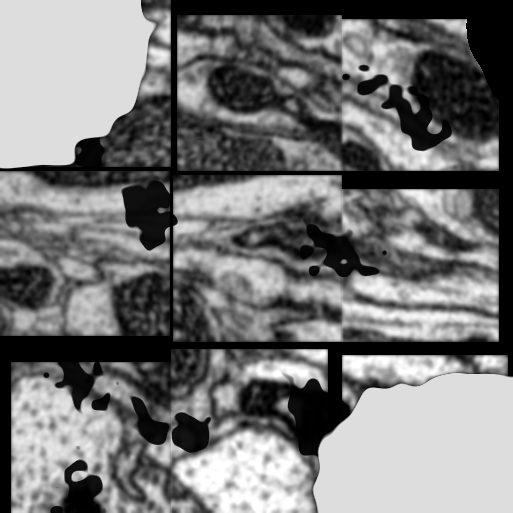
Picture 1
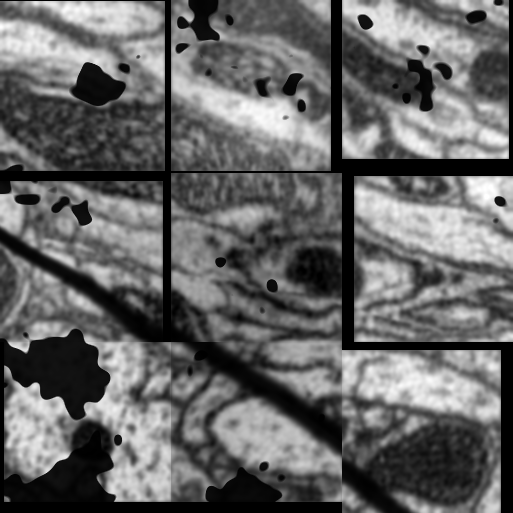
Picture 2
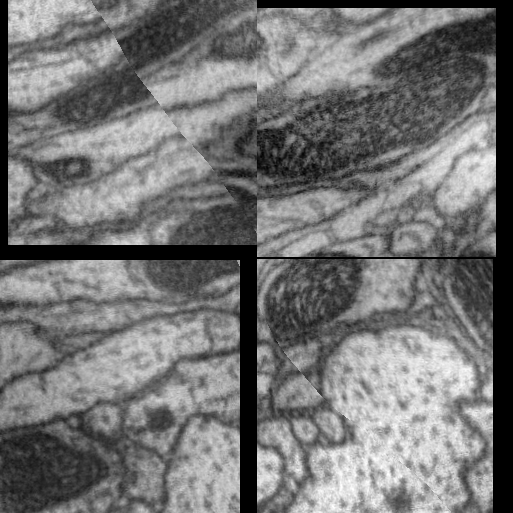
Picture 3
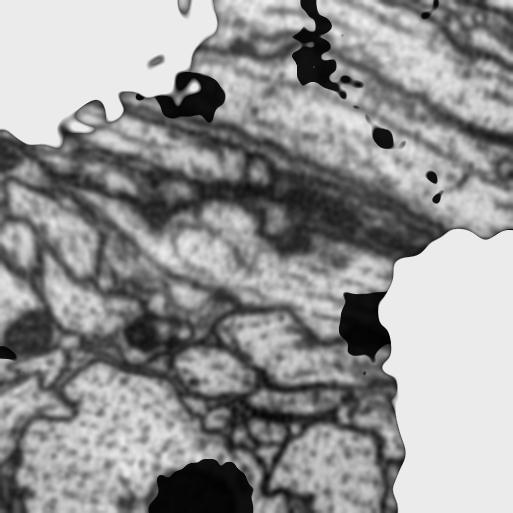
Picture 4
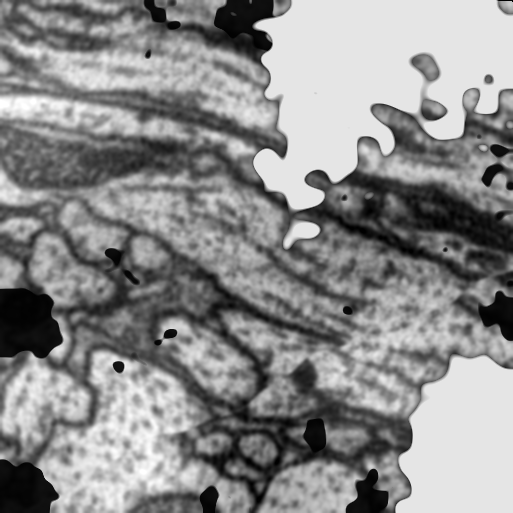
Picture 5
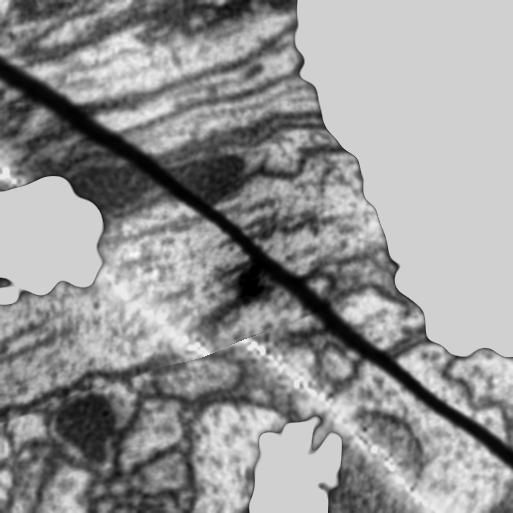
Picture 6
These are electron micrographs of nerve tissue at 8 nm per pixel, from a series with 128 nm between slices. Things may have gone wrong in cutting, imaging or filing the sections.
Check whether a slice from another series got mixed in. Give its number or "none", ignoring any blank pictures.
none

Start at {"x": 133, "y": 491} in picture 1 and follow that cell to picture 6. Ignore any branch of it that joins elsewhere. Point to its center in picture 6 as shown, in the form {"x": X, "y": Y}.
{"x": 333, "y": 366}

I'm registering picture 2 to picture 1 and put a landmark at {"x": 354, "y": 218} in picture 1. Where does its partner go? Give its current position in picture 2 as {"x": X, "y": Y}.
{"x": 407, "y": 230}

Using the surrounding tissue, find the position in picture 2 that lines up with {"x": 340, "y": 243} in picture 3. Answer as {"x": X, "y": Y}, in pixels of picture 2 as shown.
{"x": 109, "y": 274}

